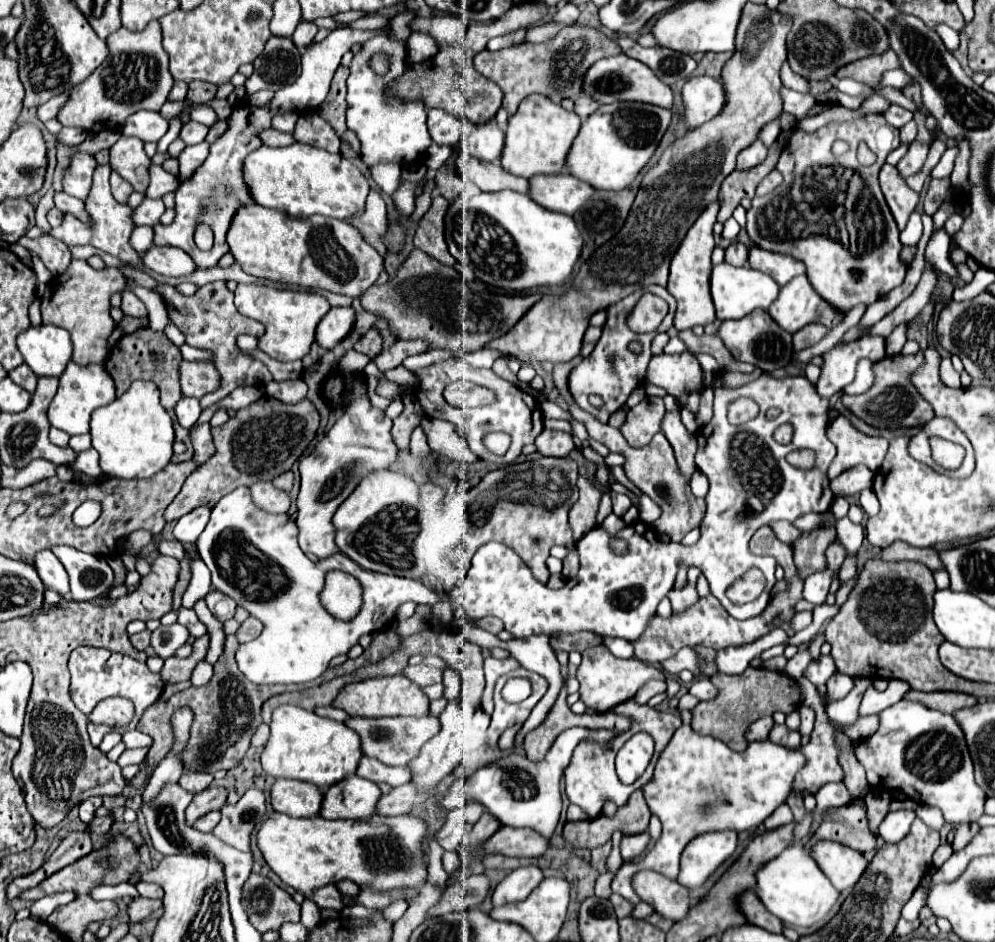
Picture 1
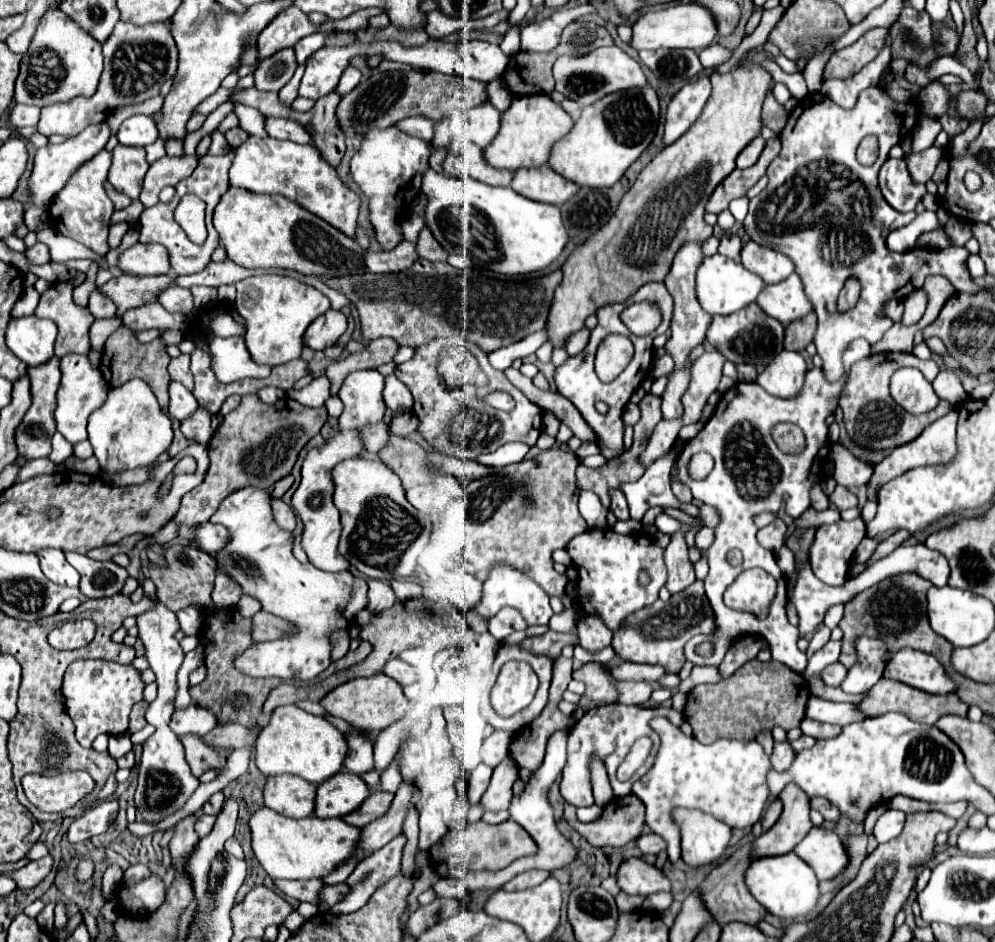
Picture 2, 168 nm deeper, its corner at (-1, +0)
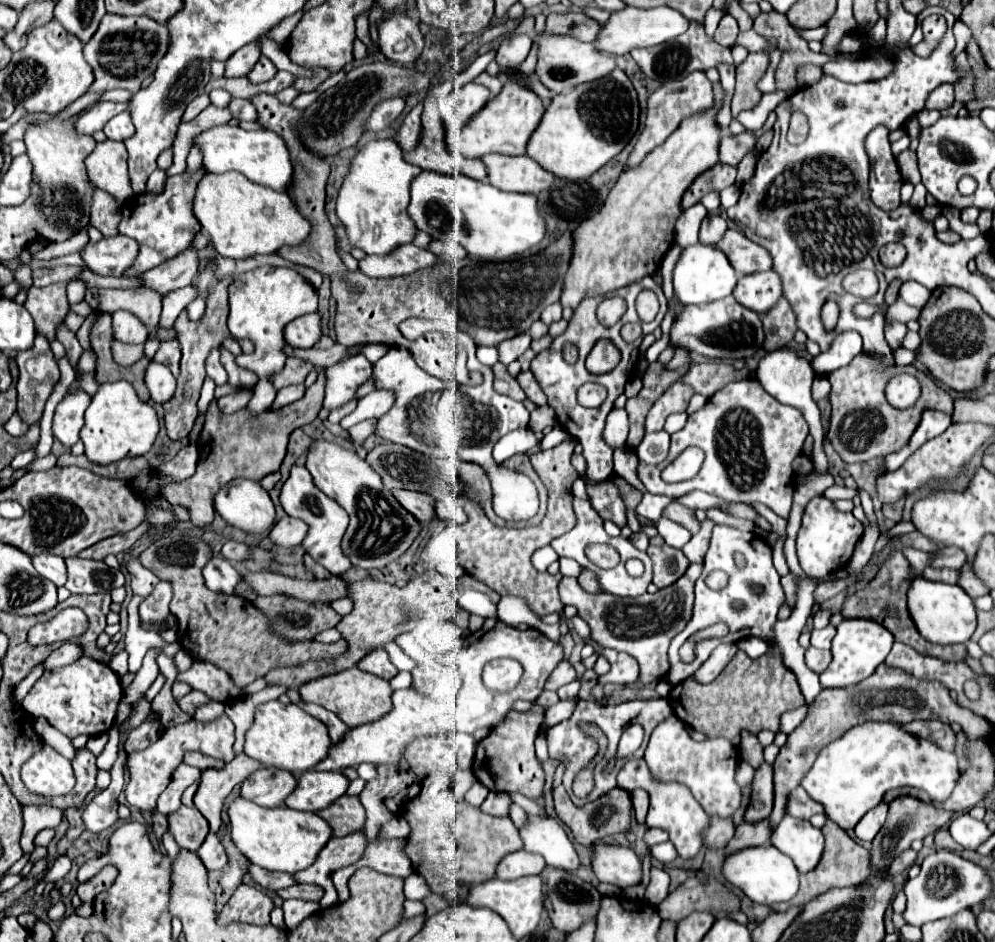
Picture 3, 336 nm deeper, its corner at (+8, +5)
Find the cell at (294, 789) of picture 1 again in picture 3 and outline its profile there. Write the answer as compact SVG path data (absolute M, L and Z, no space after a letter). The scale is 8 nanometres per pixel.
M258 769L242 783L242 797L260 807L282 807L298 781L282 769Z

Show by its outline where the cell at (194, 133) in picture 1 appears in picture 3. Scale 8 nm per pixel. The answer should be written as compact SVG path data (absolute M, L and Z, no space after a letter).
M202 93L202 95L198 95L188 107L186 107L186 111L184 111L184 115L182 115L182 121L192 121L202 109L206 109L210 105L210 99L208 99L208 95L206 93Z

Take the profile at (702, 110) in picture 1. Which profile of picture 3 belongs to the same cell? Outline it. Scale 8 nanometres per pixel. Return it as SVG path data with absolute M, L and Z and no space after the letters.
M694 71L684 79L678 81L670 81L666 85L662 85L660 89L656 89L650 97L648 97L648 119L646 119L646 127L638 139L638 143L634 145L630 157L628 157L628 167L638 165L654 147L662 145L670 133L674 133L680 125L680 121L684 117L688 117L690 113L696 113L700 109L704 109L706 105L712 105L712 83L708 81L708 77L702 71Z

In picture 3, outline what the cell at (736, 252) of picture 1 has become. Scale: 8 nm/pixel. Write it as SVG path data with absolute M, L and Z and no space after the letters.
M718 213L708 215L700 227L700 243L702 245L716 245L724 237L726 229L728 229L728 223L722 215L718 215Z

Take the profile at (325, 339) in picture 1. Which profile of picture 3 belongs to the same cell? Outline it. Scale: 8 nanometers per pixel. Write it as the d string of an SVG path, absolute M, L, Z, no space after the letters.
M318 311L290 321L284 329L286 343L294 349L310 349L322 337L322 315Z

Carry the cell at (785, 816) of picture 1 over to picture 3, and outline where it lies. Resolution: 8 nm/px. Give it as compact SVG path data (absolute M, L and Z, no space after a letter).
M762 763L756 769L754 785L752 785L752 801L746 809L746 821L756 823L770 815L774 801L774 789L772 789L772 763Z

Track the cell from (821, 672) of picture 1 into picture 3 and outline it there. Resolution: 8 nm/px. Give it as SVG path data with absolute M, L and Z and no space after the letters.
M828 625L828 627L820 629L820 631L816 631L816 629L814 629L814 631L812 631L812 647L816 647L816 649L826 649L826 651L830 651L834 635L836 635L836 629L834 629L832 625Z

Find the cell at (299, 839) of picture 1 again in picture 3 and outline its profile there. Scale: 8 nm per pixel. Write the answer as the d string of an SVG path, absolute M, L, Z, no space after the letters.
M242 797L230 803L228 817L232 827L232 841L250 859L250 863L280 873L296 873L308 869L332 837L332 827L316 813L302 813L290 807L266 809Z

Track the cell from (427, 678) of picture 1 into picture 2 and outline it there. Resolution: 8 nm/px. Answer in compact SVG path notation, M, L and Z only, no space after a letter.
M393 658L391 662L387 662L383 666L383 674L387 674L389 678L397 680L401 686L407 686L411 682L415 682L415 674L413 674L413 668L405 662L401 662L399 658Z

